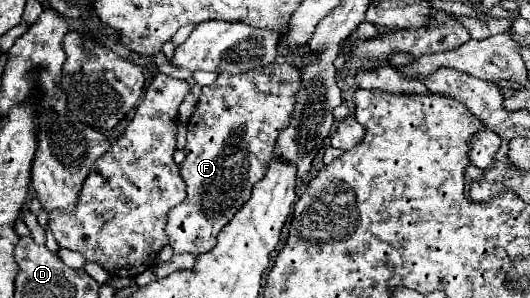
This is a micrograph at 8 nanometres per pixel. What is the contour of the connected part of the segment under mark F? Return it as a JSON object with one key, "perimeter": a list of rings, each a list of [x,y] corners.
{"perimeter":[[[286,61],[244,75],[220,73],[214,85],[202,87],[198,107],[188,123],[188,155],[180,165],[180,175],[188,185],[186,199],[170,211],[166,225],[174,253],[202,255],[214,247],[218,231],[250,199],[254,183],[266,173],[276,137],[290,125],[300,87],[300,69]]]}

